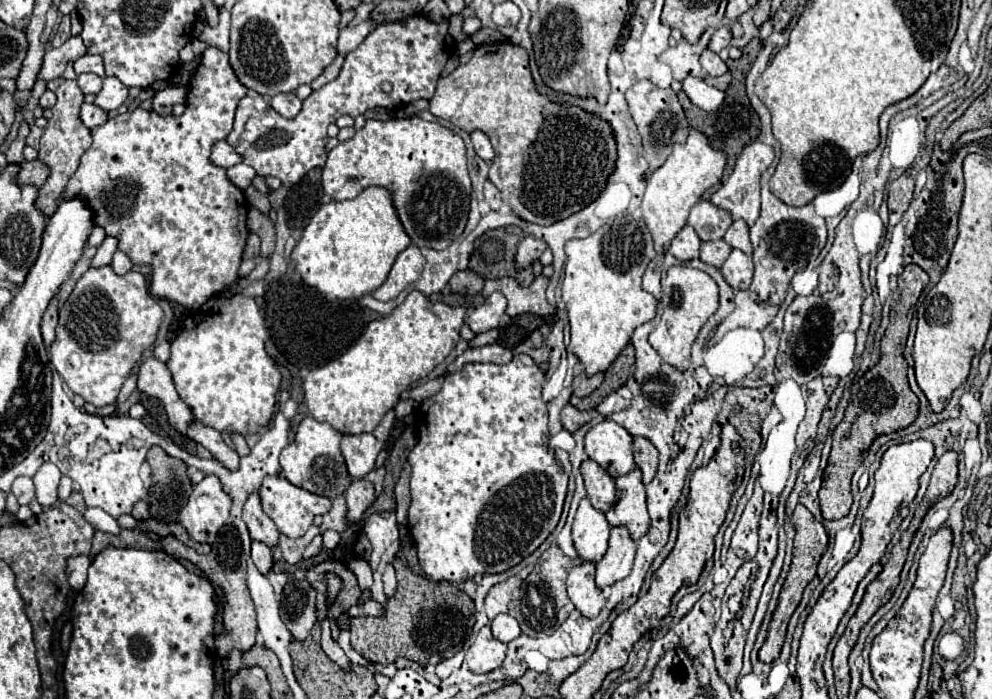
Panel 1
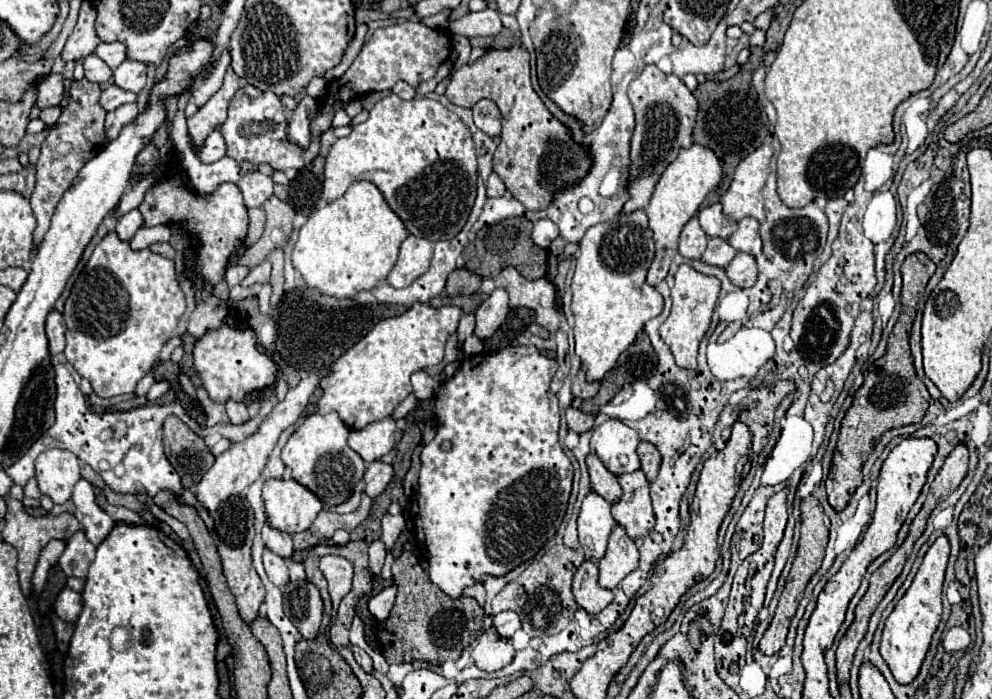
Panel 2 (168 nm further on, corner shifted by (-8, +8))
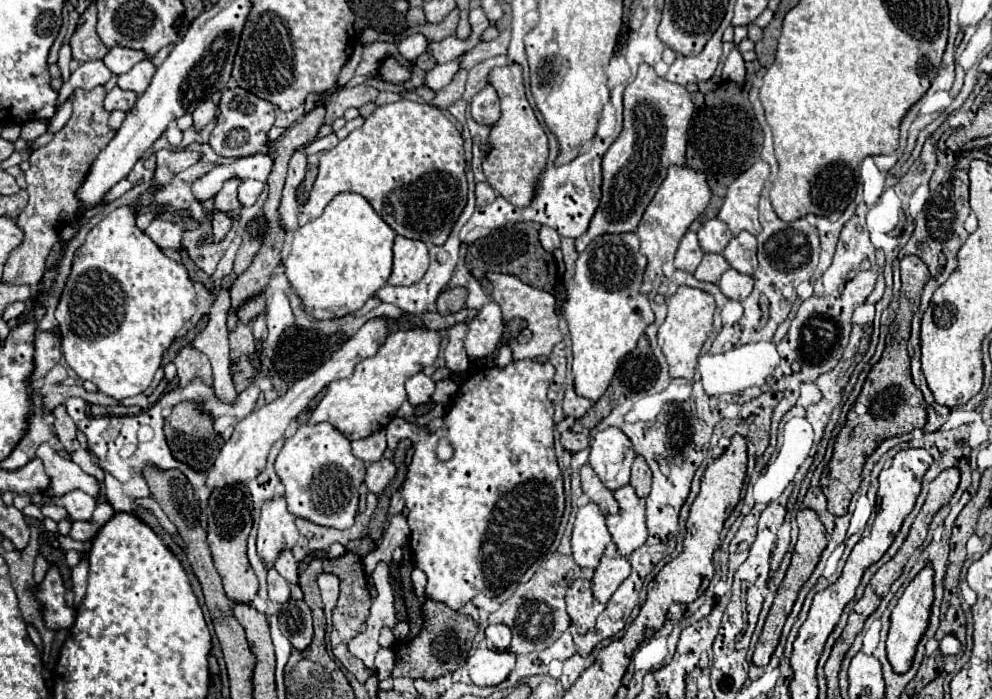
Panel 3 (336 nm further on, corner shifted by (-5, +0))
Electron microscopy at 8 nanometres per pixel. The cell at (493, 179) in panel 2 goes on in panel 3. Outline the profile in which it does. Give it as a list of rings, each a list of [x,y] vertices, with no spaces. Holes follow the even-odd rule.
[[[478,183],[476,185],[476,205],[488,205],[496,199],[496,191],[492,189],[490,183]]]

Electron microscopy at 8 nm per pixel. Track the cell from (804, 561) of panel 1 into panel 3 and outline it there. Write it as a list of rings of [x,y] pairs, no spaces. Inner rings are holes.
[[[800,509],[798,515],[796,515],[796,521],[798,521],[800,535],[798,535],[798,543],[796,543],[794,553],[792,553],[792,563],[790,563],[790,567],[788,567],[788,571],[786,571],[784,581],[782,581],[780,587],[778,587],[774,605],[772,605],[768,617],[766,617],[762,635],[760,635],[760,639],[758,639],[758,643],[756,643],[756,649],[754,649],[752,663],[758,665],[758,667],[766,667],[766,665],[768,665],[768,661],[770,661],[770,657],[772,657],[772,653],[774,653],[778,641],[780,641],[780,633],[782,633],[782,627],[784,627],[784,623],[786,623],[786,617],[790,615],[790,611],[792,611],[792,607],[794,607],[794,601],[796,601],[796,597],[798,597],[798,591],[800,591],[800,587],[810,579],[814,567],[816,567],[818,561],[820,561],[822,551],[826,549],[824,525],[822,525],[822,521],[818,519],[816,511],[812,511],[812,509]]]

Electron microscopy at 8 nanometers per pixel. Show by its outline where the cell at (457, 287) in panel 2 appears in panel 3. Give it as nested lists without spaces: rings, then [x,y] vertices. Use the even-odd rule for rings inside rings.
[[[452,287],[440,293],[438,297],[438,313],[440,315],[448,315],[452,311],[460,311],[466,303],[468,291],[464,287]]]

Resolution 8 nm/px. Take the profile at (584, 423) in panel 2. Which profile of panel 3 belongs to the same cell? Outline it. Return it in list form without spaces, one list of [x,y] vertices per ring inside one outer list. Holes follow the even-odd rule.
[[[564,431],[562,433],[562,437],[560,437],[560,443],[562,443],[562,447],[564,449],[568,449],[568,451],[572,451],[572,453],[576,453],[576,451],[582,451],[582,449],[586,449],[588,447],[588,435],[586,433],[574,433],[574,431]]]

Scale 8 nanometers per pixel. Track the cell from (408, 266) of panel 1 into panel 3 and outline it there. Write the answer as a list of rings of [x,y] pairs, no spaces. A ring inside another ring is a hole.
[[[398,237],[394,241],[394,269],[390,285],[410,287],[418,283],[428,269],[428,247],[422,241]]]

